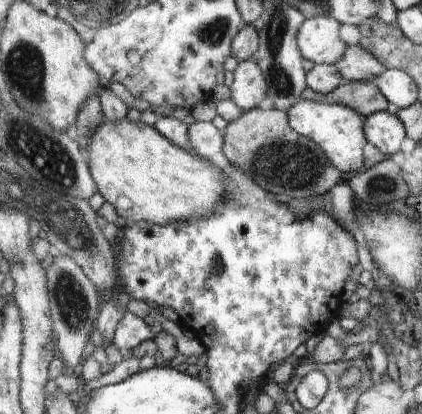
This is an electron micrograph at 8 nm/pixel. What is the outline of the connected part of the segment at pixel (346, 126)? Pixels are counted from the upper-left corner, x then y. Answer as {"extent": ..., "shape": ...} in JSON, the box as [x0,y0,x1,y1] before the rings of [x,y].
{"extent":[286,99,364,172],"shape":[[[299,99],[286,112],[290,116],[291,126],[306,138],[312,139],[319,148],[324,150],[332,166],[340,172],[356,172],[362,168],[362,148],[364,146],[364,132],[362,120],[356,110],[342,106],[342,104],[326,104],[311,100]]]}

